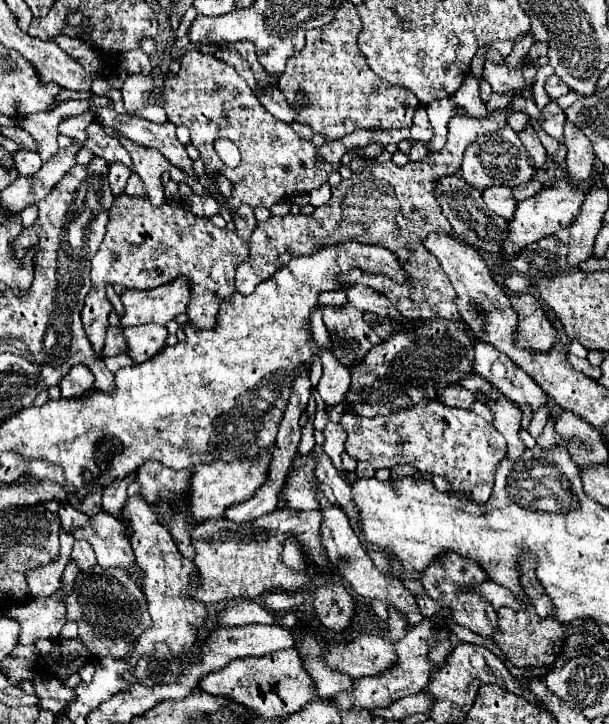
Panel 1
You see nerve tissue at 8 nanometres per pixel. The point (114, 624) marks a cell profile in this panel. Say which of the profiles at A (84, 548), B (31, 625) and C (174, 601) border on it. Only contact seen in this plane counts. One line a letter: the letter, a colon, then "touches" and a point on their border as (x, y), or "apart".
A: touches (89, 569)
B: touches (65, 611)
C: touches (148, 617)

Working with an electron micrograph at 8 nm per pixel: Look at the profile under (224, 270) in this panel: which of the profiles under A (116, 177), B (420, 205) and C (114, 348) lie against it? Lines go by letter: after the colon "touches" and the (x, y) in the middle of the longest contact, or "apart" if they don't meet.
A: touches (125, 185)
B: touches (239, 265)
C: touches (103, 341)

